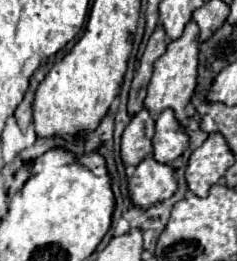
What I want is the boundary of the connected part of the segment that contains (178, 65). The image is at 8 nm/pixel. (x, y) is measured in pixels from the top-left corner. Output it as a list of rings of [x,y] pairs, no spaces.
[[[191,20],[185,26],[183,36],[173,40],[167,46],[167,52],[155,62],[155,72],[153,72],[149,92],[145,98],[145,108],[151,112],[153,118],[157,118],[167,108],[171,108],[175,112],[177,120],[181,120],[185,116],[185,106],[189,104],[189,100],[195,92],[195,86],[197,86],[197,54],[199,54],[199,28]]]

